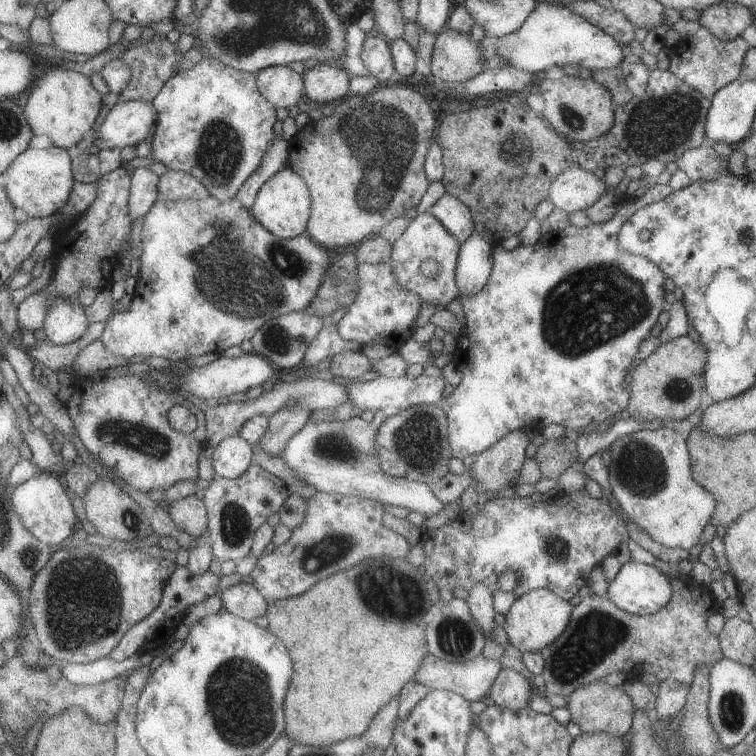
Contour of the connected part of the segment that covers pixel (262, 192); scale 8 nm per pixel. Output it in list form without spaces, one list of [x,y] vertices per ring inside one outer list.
[[[290,167],[281,168],[270,176],[257,191],[250,213],[270,233],[282,239],[295,238],[306,230],[310,215],[310,194],[305,181]]]

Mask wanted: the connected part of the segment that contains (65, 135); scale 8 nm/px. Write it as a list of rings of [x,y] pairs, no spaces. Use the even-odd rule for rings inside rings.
[[[55,68],[39,80],[34,78],[28,89],[23,110],[32,134],[46,136],[56,147],[66,149],[77,144],[101,110],[100,94],[91,87],[88,77],[69,69]]]

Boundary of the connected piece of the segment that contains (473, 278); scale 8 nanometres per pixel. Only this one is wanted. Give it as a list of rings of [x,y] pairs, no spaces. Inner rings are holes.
[[[477,232],[460,244],[454,270],[460,297],[477,294],[485,286],[492,271],[492,247]]]

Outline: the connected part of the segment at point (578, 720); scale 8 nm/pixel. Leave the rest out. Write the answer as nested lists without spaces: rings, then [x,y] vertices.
[[[602,679],[576,688],[566,698],[565,707],[569,711],[570,721],[577,724],[582,733],[607,733],[621,738],[631,729],[635,710],[622,685],[607,685]]]

